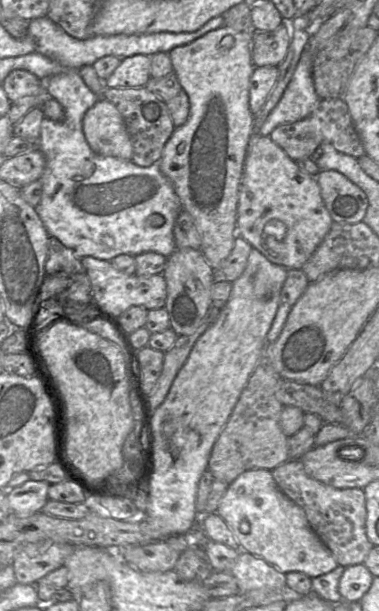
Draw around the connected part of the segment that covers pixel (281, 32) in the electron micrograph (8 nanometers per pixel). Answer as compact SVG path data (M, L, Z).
M292 20L272 31L259 31L252 41L252 58L255 67L279 66L285 59L291 42Z

